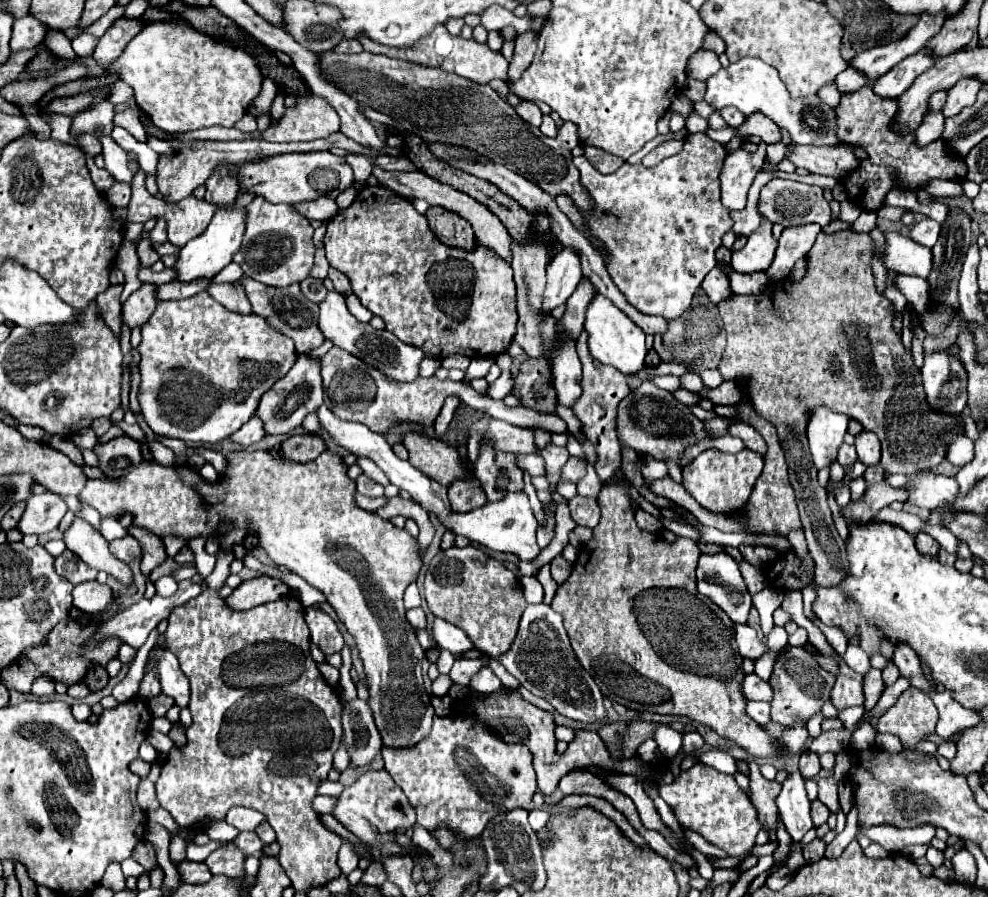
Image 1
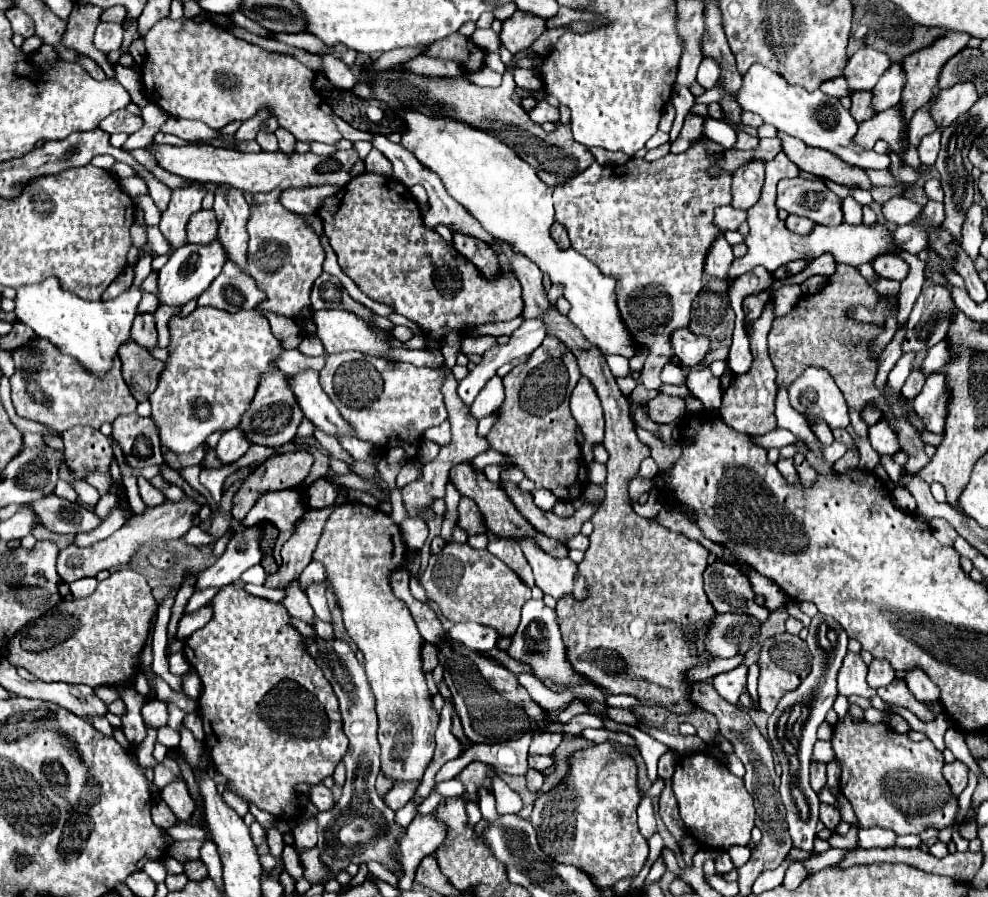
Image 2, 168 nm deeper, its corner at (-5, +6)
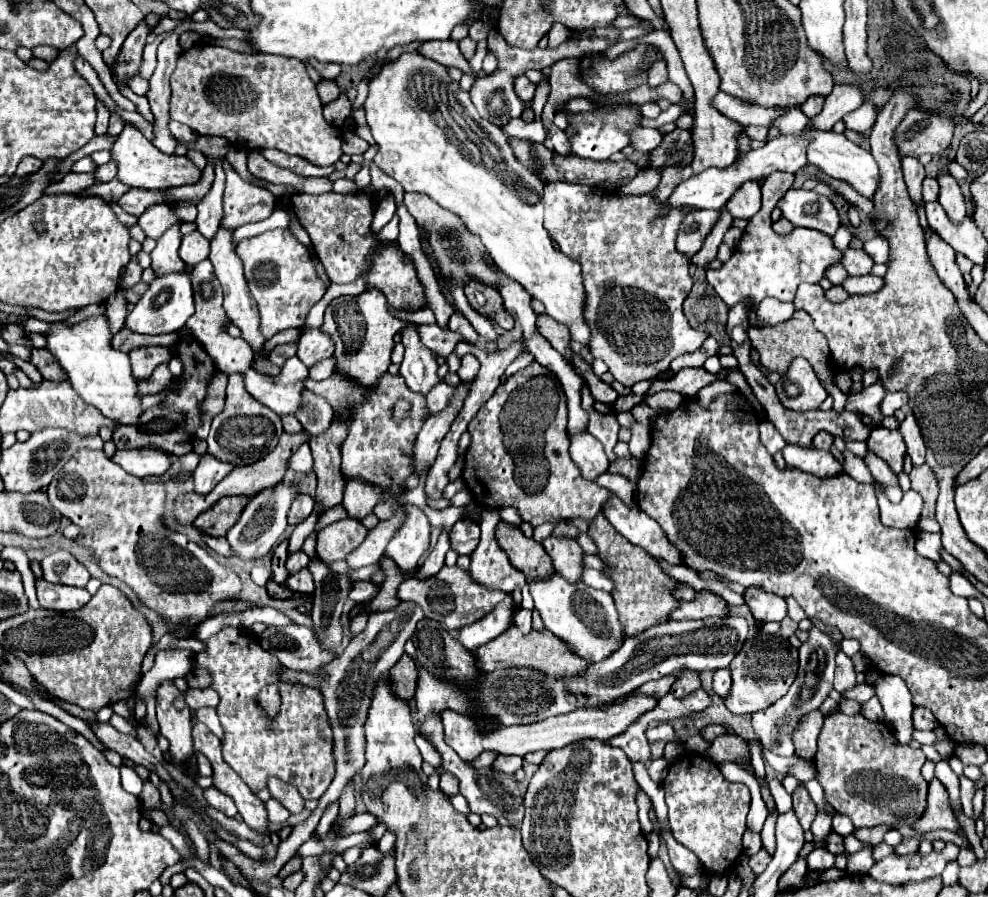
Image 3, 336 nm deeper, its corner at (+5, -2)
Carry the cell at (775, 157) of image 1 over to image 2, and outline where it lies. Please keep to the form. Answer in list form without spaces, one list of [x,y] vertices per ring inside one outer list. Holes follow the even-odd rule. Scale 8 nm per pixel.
[[[780,152],[772,162],[766,162],[766,182],[762,188],[762,196],[758,200],[756,206],[752,206],[748,210],[748,226],[750,226],[750,234],[746,236],[746,246],[748,252],[742,258],[736,258],[726,274],[726,280],[734,280],[746,272],[750,272],[754,266],[764,266],[770,274],[774,274],[780,266],[792,262],[792,260],[812,260],[818,258],[822,254],[832,254],[836,264],[850,264],[850,266],[858,266],[864,262],[872,262],[878,254],[888,254],[888,252],[896,252],[896,244],[892,238],[892,232],[882,226],[850,226],[850,224],[840,224],[840,226],[814,226],[814,230],[810,234],[794,234],[790,230],[786,230],[784,222],[778,218],[778,208],[776,207],[777,184],[782,178],[798,178],[800,170],[798,166],[788,160],[788,156],[784,152]]]

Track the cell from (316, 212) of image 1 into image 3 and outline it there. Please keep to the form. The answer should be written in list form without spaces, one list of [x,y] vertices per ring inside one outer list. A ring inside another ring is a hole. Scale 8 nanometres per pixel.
[[[222,158],[222,168],[226,172],[224,226],[232,226],[234,230],[246,222],[264,220],[276,210],[276,196],[272,192],[244,182],[226,158]]]

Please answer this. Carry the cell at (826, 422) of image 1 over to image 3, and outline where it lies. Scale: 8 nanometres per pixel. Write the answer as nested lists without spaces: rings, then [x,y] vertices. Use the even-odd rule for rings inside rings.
[[[796,358],[788,372],[778,380],[776,392],[780,402],[794,412],[820,410],[828,392],[816,378],[812,366],[804,358]]]

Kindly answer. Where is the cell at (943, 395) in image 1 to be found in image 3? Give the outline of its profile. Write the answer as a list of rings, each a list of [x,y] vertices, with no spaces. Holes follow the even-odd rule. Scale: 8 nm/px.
[[[908,412],[908,414],[906,414],[904,422],[900,424],[900,434],[904,436],[904,442],[906,442],[908,454],[912,456],[914,466],[924,464],[926,446],[924,446],[924,440],[922,440],[922,434],[920,434],[920,426],[918,426],[918,422],[916,422],[914,412]]]

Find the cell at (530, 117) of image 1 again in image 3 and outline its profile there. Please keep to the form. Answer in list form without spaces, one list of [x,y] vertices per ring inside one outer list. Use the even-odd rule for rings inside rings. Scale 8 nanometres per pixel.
[[[550,124],[550,126],[548,126],[548,136],[550,136],[556,152],[560,152],[560,154],[568,154],[568,152],[570,152],[570,150],[568,150],[568,138],[566,138],[564,130],[560,130],[558,126]]]

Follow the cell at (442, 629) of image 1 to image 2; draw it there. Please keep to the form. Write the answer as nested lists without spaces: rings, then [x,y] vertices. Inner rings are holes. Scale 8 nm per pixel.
[[[474,622],[456,624],[450,630],[450,636],[454,640],[462,642],[466,648],[476,650],[476,652],[490,652],[500,638],[498,630],[494,630],[492,626],[482,626],[482,624],[474,624]]]

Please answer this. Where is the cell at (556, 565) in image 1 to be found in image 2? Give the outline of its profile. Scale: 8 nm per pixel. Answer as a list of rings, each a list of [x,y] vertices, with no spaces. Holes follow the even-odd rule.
[[[462,462],[462,464],[454,466],[454,468],[450,470],[450,480],[452,480],[452,484],[460,490],[462,496],[468,496],[468,498],[472,498],[472,500],[478,504],[478,508],[482,510],[482,514],[484,514],[484,518],[486,518],[486,526],[488,526],[488,530],[490,530],[492,534],[506,536],[506,538],[534,538],[534,542],[538,542],[538,546],[540,546],[546,554],[550,554],[550,556],[554,556],[554,558],[566,558],[566,556],[568,556],[568,548],[566,548],[564,544],[560,544],[560,542],[556,542],[556,540],[552,540],[552,538],[548,538],[548,536],[536,532],[528,522],[526,522],[526,526],[524,526],[524,520],[526,520],[526,518],[522,518],[522,514],[518,514],[516,506],[510,502],[510,498],[506,498],[506,494],[500,490],[500,486],[488,482],[482,472],[474,472],[468,462]]]

